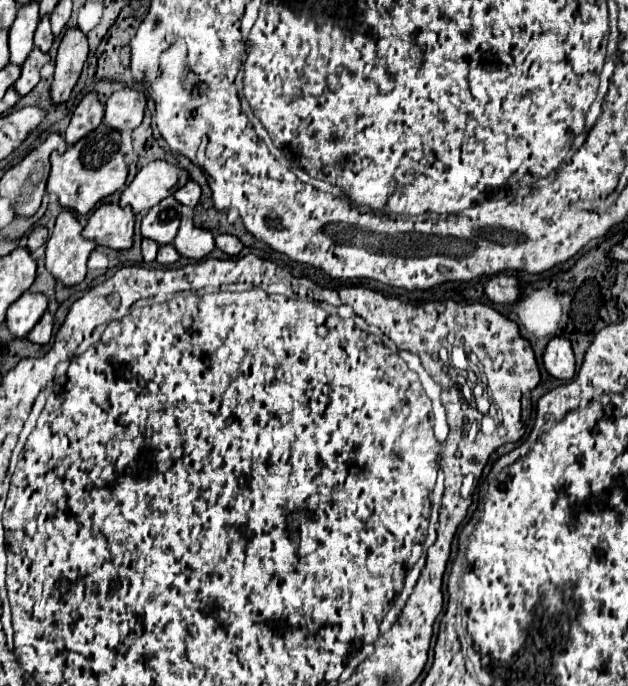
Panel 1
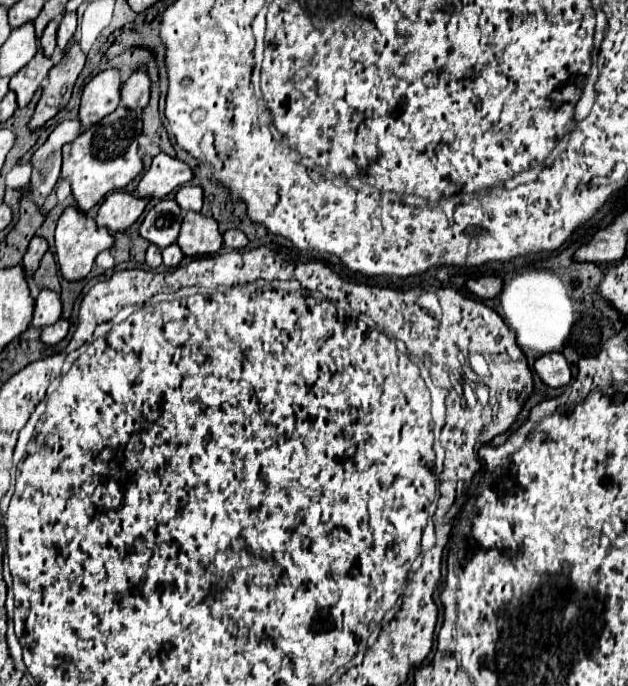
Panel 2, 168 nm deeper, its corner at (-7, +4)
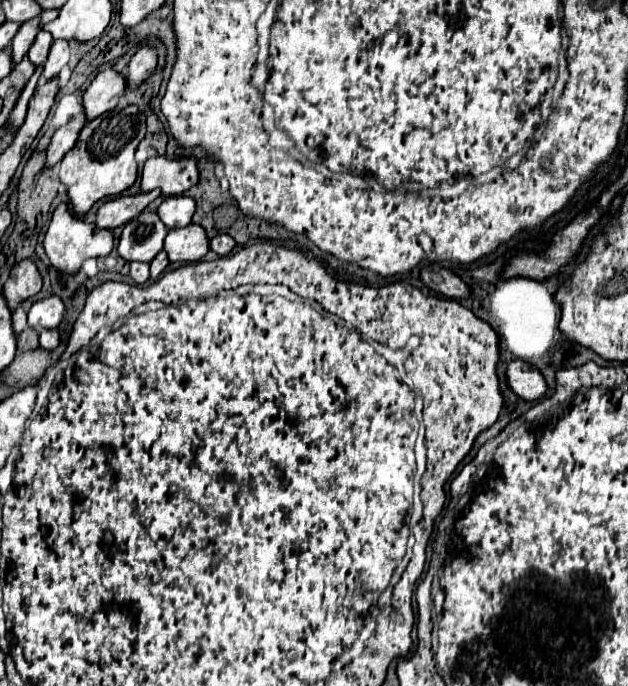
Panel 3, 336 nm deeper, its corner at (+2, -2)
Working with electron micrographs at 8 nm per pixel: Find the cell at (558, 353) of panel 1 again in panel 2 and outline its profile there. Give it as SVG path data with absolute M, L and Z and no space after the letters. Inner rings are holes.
M551 352L551 354L537 358L533 364L533 370L539 374L543 384L547 384L549 388L567 386L571 380L571 368L565 356L559 352Z

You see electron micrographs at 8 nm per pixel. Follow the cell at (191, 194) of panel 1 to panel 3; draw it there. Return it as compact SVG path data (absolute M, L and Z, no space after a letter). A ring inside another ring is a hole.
M168 196L158 208L160 220L168 228L184 228L192 222L196 202L190 196Z

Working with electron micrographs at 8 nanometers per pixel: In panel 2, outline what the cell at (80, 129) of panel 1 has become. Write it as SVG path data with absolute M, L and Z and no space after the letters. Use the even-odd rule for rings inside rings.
M117 68L99 72L85 86L81 96L81 112L79 112L79 120L83 128L93 126L95 122L99 122L101 118L105 118L117 108L121 100L119 88L121 88L121 78Z

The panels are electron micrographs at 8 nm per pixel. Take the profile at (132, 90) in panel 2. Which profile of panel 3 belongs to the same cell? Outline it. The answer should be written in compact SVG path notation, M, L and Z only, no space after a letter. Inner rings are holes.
M142 46L142 48L130 58L128 72L126 72L126 84L128 84L130 88L140 86L140 84L154 72L156 62L158 62L156 50L154 50L152 46Z

